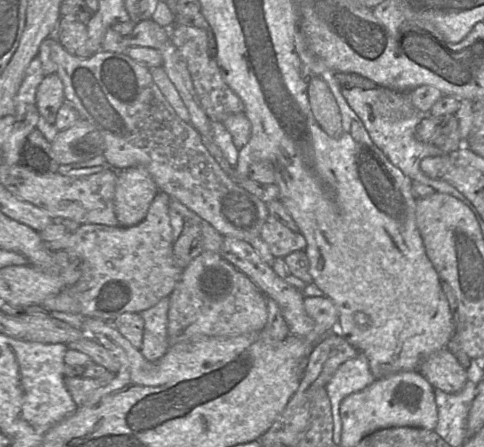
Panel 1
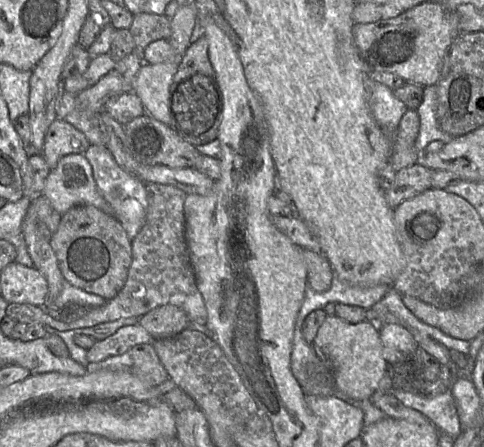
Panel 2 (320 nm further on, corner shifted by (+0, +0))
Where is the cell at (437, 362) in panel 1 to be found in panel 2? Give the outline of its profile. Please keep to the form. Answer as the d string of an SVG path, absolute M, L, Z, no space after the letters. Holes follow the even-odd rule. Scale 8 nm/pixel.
M386 324L378 332L388 364L404 361L418 347L412 334L402 325Z

